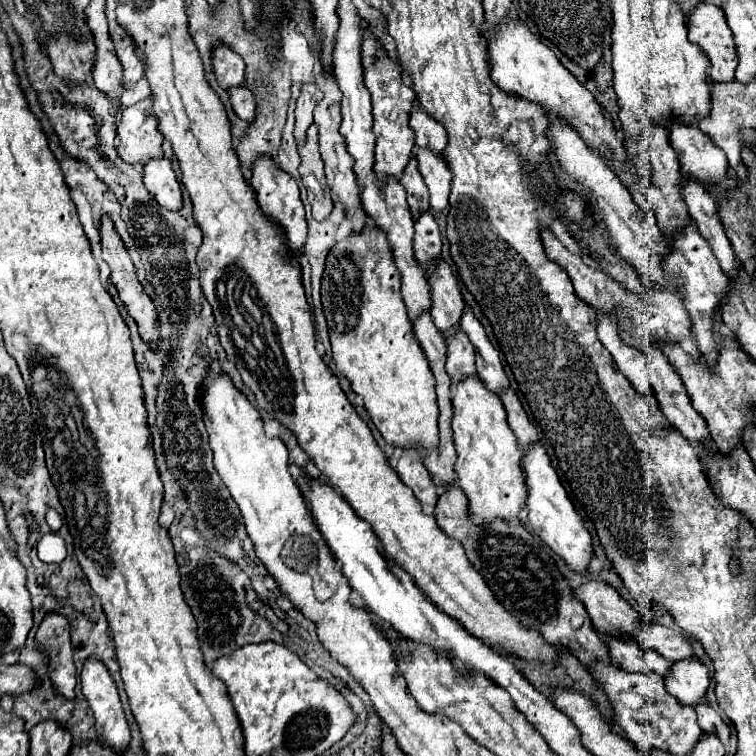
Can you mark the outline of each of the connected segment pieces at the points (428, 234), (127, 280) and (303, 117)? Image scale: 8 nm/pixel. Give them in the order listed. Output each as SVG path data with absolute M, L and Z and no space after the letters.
M429 211L415 221L415 257L427 267L435 267L435 259L441 259L441 233Z
M103 219L101 227L99 227L99 243L101 243L101 257L103 261L109 265L111 269L111 283L117 287L117 293L119 293L119 299L123 301L123 305L127 307L129 315L135 319L135 323L139 325L139 335L141 339L151 347L155 349L157 347L157 341L159 341L159 317L157 317L157 311L155 311L155 301L149 297L149 293L143 289L143 285L139 283L137 279L137 269L123 245L123 239L119 239L119 233L115 231L115 227L111 227L111 219Z
M301 85L301 93L297 97L297 107L295 107L295 141L303 143L305 141L305 133L309 129L309 125L313 123L313 109L315 103L321 99L321 93L317 91L315 85Z

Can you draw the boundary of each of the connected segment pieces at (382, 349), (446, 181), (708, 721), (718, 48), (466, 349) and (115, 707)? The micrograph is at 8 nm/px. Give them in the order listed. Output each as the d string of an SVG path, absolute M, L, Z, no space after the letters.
M367 221L367 231L359 235L349 235L345 241L335 243L325 259L325 271L321 277L321 301L329 325L329 337L333 347L333 359L337 369L349 379L351 389L363 397L365 409L381 431L387 443L395 447L435 447L439 443L437 437L437 397L435 397L435 379L429 371L427 359L415 341L405 303L401 297L401 279L399 269L395 267L391 255L391 243L387 243L387 235L375 227L375 223Z
M419 147L415 153L419 161L419 173L429 189L431 209L433 213L441 213L449 209L449 185L451 185L451 171L441 155L435 155L427 147Z
M707 701L699 703L695 707L695 711L697 711L697 721L705 733L715 733L723 743L729 739L729 735L731 735L729 725L721 719L721 715L713 707L707 705Z
M699 3L689 15L689 39L699 45L711 61L711 81L731 83L735 79L735 41L725 13L711 3Z
M459 331L447 343L447 373L451 377L451 385L461 383L463 379L475 375L475 351L469 337Z
M95 655L87 657L87 661L83 665L83 671L81 671L81 691L83 691L89 707L93 709L95 727L97 727L97 733L101 735L103 743L113 747L117 753L123 753L123 749L129 745L129 739L131 739L129 725L127 725L125 715L123 715L123 707L121 707L121 701L119 701L119 693L117 693L115 681L111 679L107 667L103 663L99 663L99 659L95 659Z

